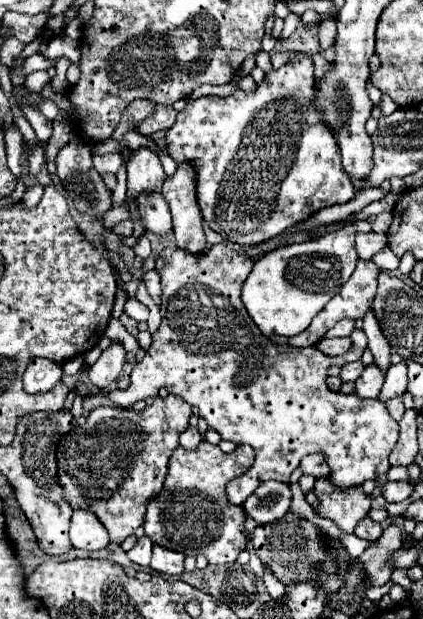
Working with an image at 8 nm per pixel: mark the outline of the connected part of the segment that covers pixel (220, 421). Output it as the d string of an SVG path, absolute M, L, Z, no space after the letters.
M222 243L212 245L200 257L184 253L176 247L164 249L156 261L156 271L160 273L164 289L160 305L162 323L158 331L152 333L152 345L144 359L136 363L134 371L130 373L130 387L126 391L110 391L108 397L120 407L130 407L134 401L156 397L160 387L166 387L188 405L196 405L200 409L200 417L204 417L208 427L216 429L222 439L234 441L236 445L248 443L254 447L254 465L244 475L232 479L226 487L228 499L234 505L242 505L246 497L252 495L252 491L256 491L256 487L264 481L276 479L288 483L292 471L300 465L300 459L310 453L326 455L330 465L330 481L340 489L362 485L366 479L382 479L390 469L388 455L398 441L398 423L388 417L382 401L342 395L338 391L330 391L326 385L330 365L342 367L344 363L358 361L362 357L366 349L364 331L352 331L352 347L340 357L324 357L324 353L314 347L298 349L290 345L274 345L260 333L260 329L256 329L240 299L242 285L252 271L252 265L254 261L248 255Z

